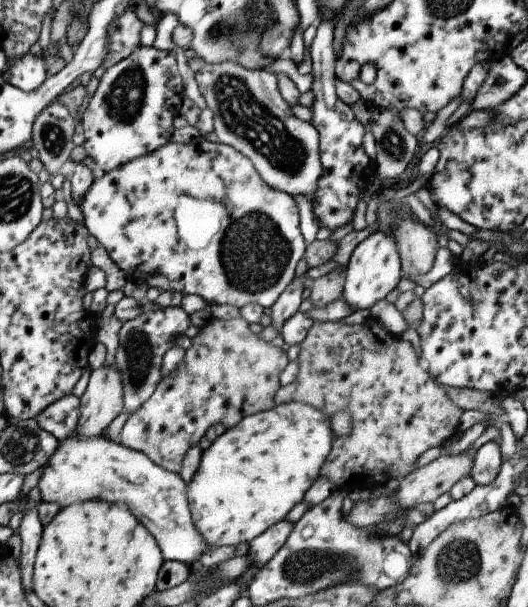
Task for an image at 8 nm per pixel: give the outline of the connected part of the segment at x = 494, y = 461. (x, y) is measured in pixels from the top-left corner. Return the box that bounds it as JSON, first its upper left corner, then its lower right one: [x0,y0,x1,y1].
[469,440,500,485]

